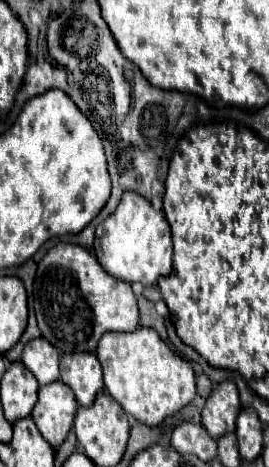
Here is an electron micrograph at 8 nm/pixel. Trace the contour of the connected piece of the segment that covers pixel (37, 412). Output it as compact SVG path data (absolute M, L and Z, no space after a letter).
M54 381L38 391L38 403L32 409L32 419L42 437L56 449L64 443L72 423L78 401L66 383Z

